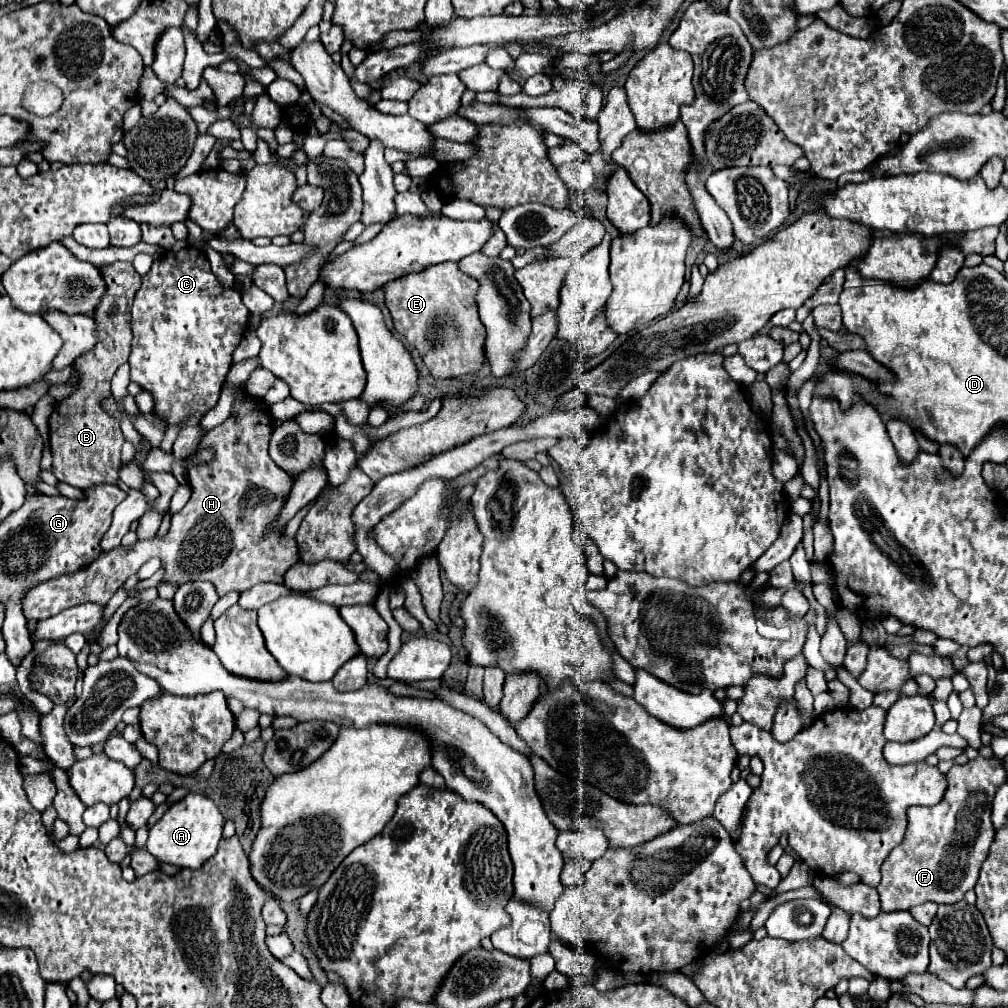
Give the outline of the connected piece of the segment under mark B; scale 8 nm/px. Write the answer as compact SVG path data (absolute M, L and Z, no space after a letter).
M111 263L99 267L103 273L103 281L107 285L107 293L103 301L99 301L99 309L95 309L93 319L99 325L99 341L91 353L77 357L73 371L75 377L69 379L67 385L73 387L73 393L63 401L55 401L51 419L49 419L49 441L53 465L51 473L77 489L87 489L99 483L117 483L117 469L121 463L121 443L123 433L119 429L119 421L103 409L103 401L111 397L109 383L115 371L127 363L131 351L131 301L141 285L141 275L135 271L131 263Z

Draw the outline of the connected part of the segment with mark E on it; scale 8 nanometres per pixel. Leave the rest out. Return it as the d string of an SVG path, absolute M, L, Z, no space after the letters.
M439 263L423 269L423 273L409 273L385 285L385 305L391 311L395 329L407 339L407 343L419 353L433 379L451 379L471 375L485 363L485 327L479 319L475 297L479 283L463 273L457 263Z

